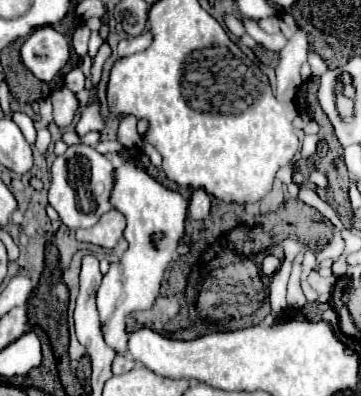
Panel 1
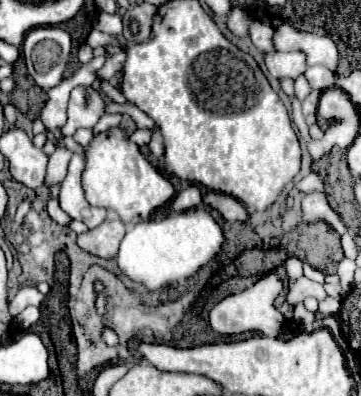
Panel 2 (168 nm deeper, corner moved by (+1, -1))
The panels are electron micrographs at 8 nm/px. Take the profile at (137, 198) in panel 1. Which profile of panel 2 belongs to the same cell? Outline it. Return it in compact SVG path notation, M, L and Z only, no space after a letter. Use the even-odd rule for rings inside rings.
M121 127L95 133L85 149L85 171L81 175L85 197L91 205L115 211L125 225L147 221L149 215L175 197L175 189L165 173L153 167L139 147L127 141L129 135Z

